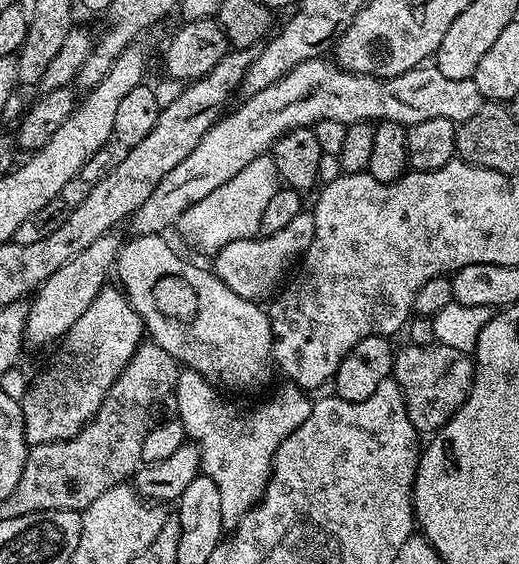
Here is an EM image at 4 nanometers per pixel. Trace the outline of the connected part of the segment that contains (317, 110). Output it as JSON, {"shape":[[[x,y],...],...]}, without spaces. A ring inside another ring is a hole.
{"shape":[[[324,57],[312,58],[291,68],[287,76],[263,88],[263,92],[255,92],[255,96],[245,98],[238,110],[230,109],[228,113],[218,118],[214,126],[203,136],[203,140],[195,144],[191,156],[187,156],[187,160],[171,168],[171,172],[167,172],[167,176],[159,180],[155,192],[151,192],[151,196],[147,196],[147,200],[143,200],[141,207],[134,212],[131,219],[134,230],[132,233],[138,236],[161,234],[167,231],[165,229],[168,226],[170,229],[176,224],[179,216],[187,212],[187,208],[203,200],[203,196],[211,196],[215,188],[227,184],[227,180],[231,180],[235,172],[243,172],[243,168],[247,168],[247,164],[251,164],[251,160],[255,160],[260,154],[269,154],[274,142],[292,130],[298,130],[304,126],[312,128],[319,120],[339,120],[346,124],[355,122],[373,124],[380,120],[381,122],[400,122],[402,126],[408,128],[416,122],[435,120],[435,116],[443,116],[459,124],[463,120],[471,120],[471,116],[479,112],[483,101],[479,88],[475,88],[472,78],[451,80],[451,76],[443,76],[443,72],[439,72],[436,64],[422,64],[394,78],[376,78],[370,74],[352,74],[350,70],[342,70],[336,61],[325,61]]]}

